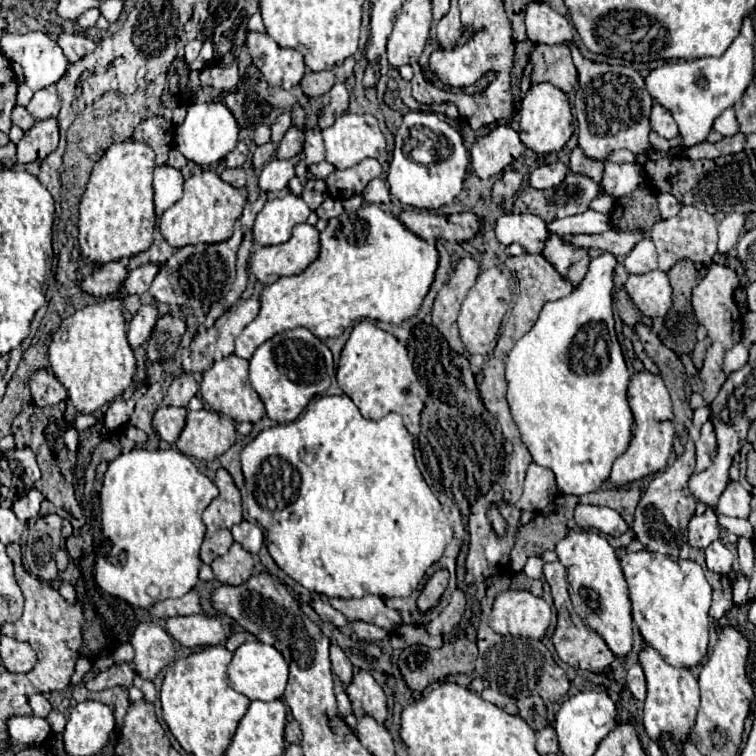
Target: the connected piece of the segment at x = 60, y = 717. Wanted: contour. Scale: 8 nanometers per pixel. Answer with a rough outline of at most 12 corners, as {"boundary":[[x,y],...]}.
{"boundary":[[51,710],[47,716],[55,734],[63,732],[67,718],[59,710]]}

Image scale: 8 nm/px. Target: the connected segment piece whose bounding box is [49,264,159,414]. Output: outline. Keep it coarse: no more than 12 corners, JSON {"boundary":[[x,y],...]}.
{"boundary":[[157,264],[117,294],[65,318],[49,362],[83,414],[133,382],[125,296],[147,292]]}

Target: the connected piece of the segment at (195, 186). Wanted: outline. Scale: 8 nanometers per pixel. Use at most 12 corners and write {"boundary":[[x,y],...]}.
{"boundary":[[207,170],[161,218],[173,248],[231,238],[245,196]]}

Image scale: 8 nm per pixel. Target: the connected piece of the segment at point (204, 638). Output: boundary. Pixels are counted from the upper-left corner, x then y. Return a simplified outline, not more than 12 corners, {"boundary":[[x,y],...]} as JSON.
{"boundary":[[195,614],[167,620],[185,648],[225,644],[221,618]]}

